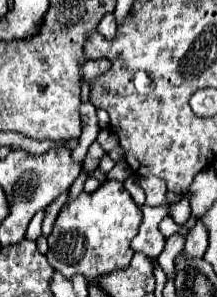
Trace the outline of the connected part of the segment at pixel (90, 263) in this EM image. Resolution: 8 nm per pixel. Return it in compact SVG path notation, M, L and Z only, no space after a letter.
M109 179L101 183L97 191L83 191L77 199L69 201L69 205L61 209L59 217L55 219L53 231L47 237L49 251L45 257L49 265L65 277L73 277L79 273L87 281L93 281L95 277L107 275L115 269L123 269L129 265L133 257L133 249L129 243L137 235L141 219L141 209L125 191L123 183Z

